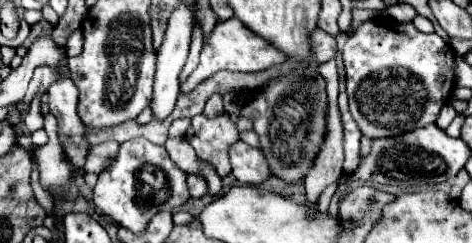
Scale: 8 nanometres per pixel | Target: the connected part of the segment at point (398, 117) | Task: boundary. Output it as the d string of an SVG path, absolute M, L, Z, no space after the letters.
M370 19L362 23L352 37L348 37L342 49L343 64L346 70L346 93L350 99L350 113L358 123L360 131L368 139L396 137L406 131L414 131L436 123L442 105L450 101L456 87L454 79L454 51L436 33L424 35L414 29L412 23L396 23L394 19Z

